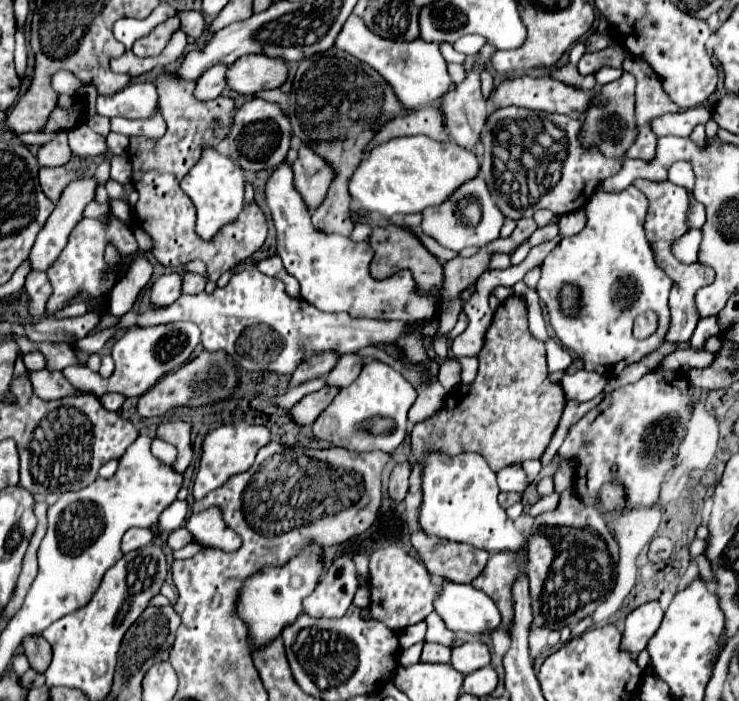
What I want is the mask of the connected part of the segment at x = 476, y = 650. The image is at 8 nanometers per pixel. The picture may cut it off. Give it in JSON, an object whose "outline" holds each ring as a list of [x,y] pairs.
{"outline":[[[464,642],[460,646],[452,646],[452,666],[458,672],[470,674],[486,664],[490,664],[490,650],[484,642]]]}

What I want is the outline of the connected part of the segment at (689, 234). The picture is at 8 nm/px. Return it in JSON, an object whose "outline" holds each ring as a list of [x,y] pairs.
{"outline":[[[700,229],[687,231],[673,245],[673,253],[677,260],[684,264],[696,263],[701,240],[702,233]]]}

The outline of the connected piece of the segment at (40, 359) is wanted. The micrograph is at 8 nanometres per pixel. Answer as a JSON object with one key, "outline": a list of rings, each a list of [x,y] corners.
{"outline":[[[28,352],[22,354],[22,360],[28,370],[44,370],[46,368],[46,358],[42,352]]]}

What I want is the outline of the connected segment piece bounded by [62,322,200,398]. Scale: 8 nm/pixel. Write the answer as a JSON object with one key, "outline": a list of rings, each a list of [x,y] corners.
{"outline":[[[170,322],[148,328],[128,328],[112,348],[112,358],[116,364],[114,374],[102,380],[102,385],[100,385],[100,375],[86,366],[68,366],[62,372],[76,389],[82,392],[90,390],[87,393],[96,397],[120,392],[126,398],[136,398],[142,396],[148,388],[152,388],[158,378],[180,368],[192,356],[198,342],[200,342],[200,328],[194,322]]]}

